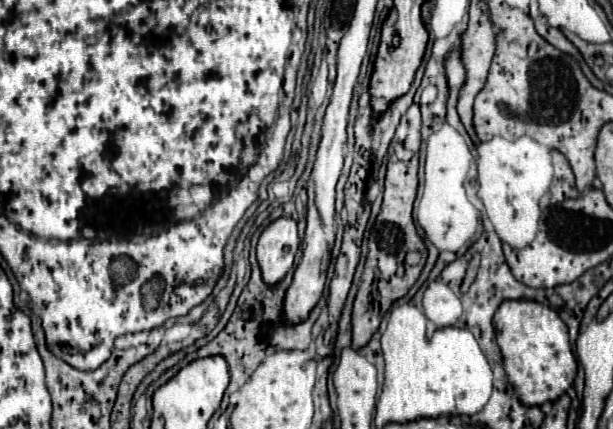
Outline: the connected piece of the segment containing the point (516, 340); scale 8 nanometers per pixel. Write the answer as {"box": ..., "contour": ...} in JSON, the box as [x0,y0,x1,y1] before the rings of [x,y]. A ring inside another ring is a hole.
{"box":[494,300,576,406],"contour":[[[504,300],[494,314],[496,340],[502,350],[504,370],[514,394],[526,406],[540,406],[560,398],[574,382],[576,360],[568,340],[568,326],[556,310],[534,300]]]}

